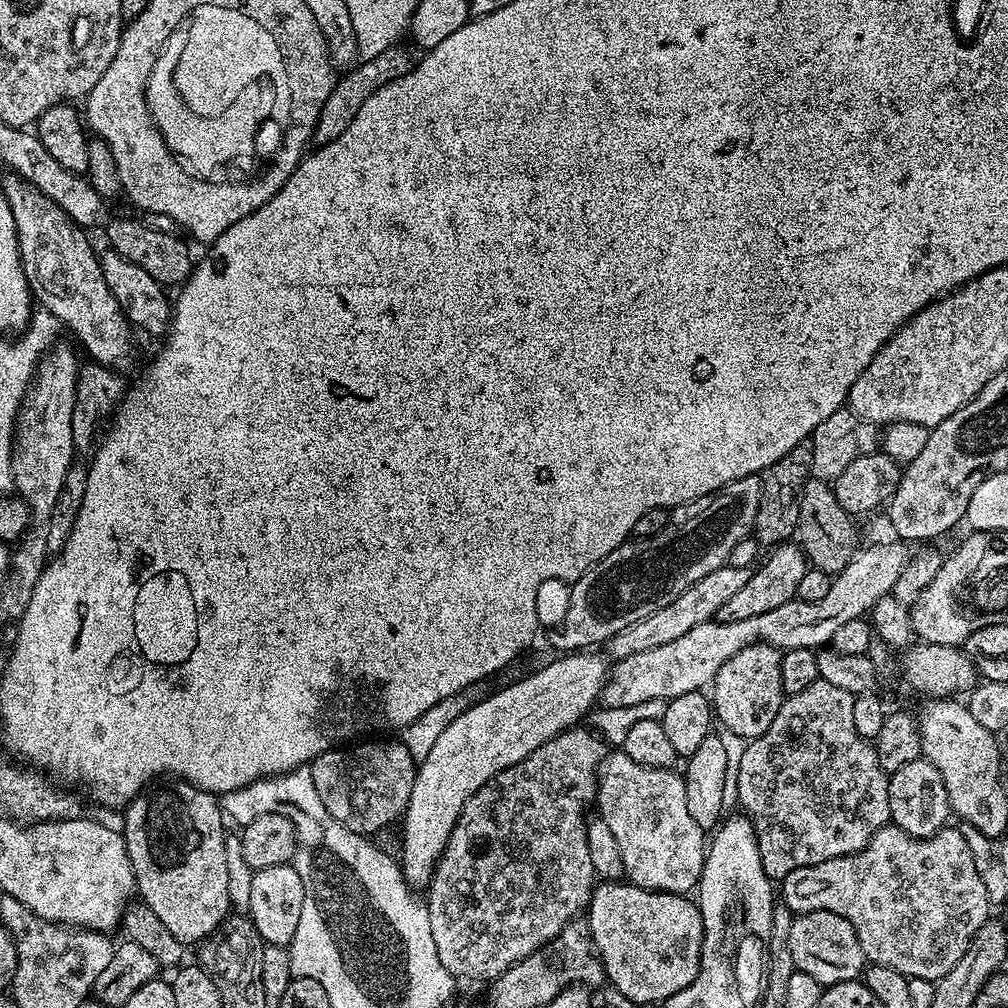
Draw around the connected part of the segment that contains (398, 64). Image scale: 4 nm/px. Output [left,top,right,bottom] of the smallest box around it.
[311,42,421,146]

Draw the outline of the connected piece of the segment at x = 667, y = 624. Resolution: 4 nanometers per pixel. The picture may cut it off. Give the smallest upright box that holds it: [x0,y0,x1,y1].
[606,563,752,661]

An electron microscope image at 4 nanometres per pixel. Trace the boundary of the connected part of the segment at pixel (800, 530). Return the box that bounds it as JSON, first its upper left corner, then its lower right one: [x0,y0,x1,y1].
[796,478,858,574]

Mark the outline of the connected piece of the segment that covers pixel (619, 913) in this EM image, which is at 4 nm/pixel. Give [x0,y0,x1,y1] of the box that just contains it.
[586,882,704,1006]

